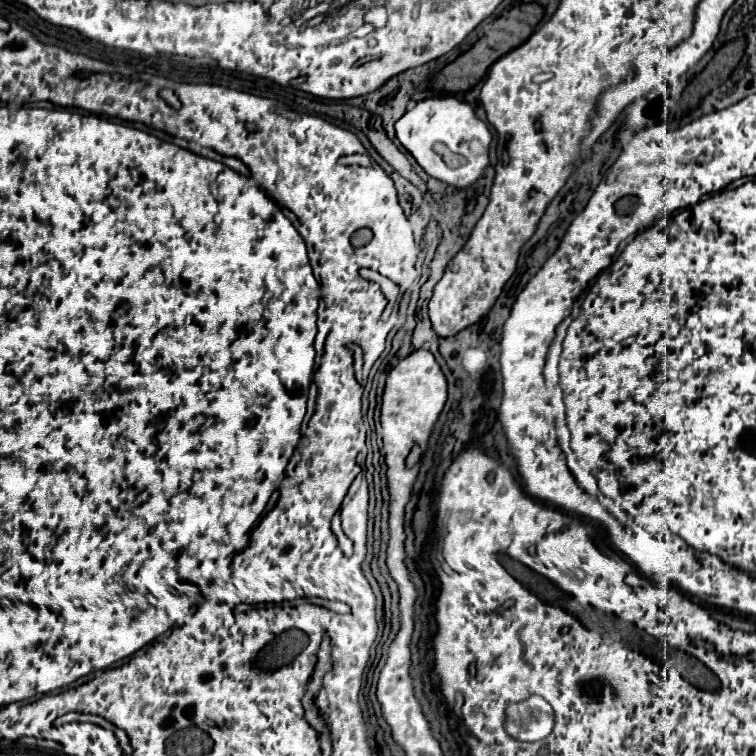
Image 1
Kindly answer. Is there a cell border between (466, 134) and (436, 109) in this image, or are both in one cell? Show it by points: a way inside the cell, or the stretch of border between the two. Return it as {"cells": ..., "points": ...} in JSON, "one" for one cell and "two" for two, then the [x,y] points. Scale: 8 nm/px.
{"cells":"one","points":[[451,123]]}

